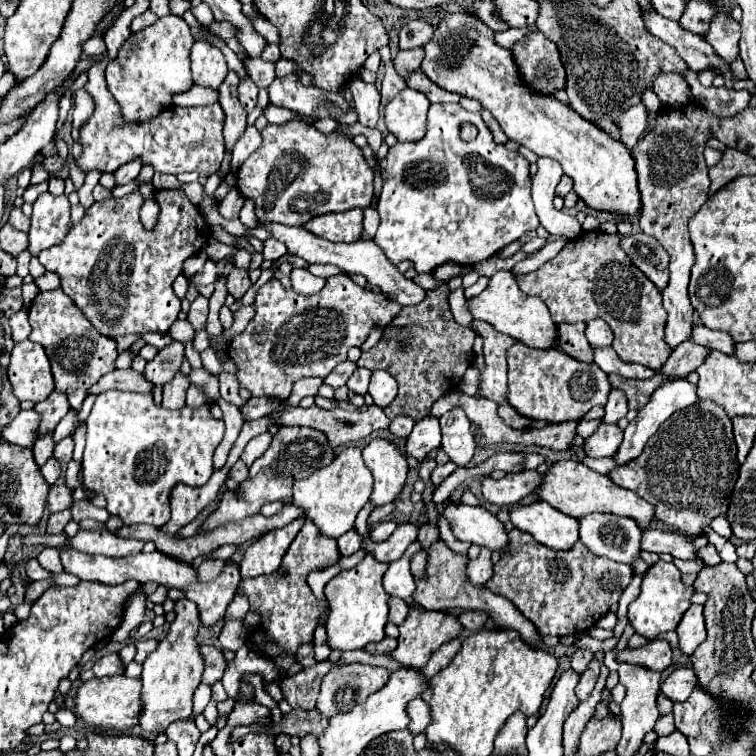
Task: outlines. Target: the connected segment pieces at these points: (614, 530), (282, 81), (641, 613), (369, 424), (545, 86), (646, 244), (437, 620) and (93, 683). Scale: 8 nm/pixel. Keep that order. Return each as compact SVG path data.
M596 512L580 518L580 540L596 556L632 564L640 556L640 526L634 518Z
M296 74L276 78L270 86L270 102L274 106L284 106L292 112L314 116L314 118L334 118L336 122L350 112L350 104L340 92L326 92L316 86L302 86Z
M658 560L654 566L650 566L646 570L644 580L642 580L642 592L640 592L640 596L628 606L628 618L630 618L630 622L632 622L632 626L634 626L634 630L638 634L654 640L662 632L676 630L676 626L680 624L684 612L690 606L692 594L694 594L694 588L686 586L682 582L680 570L672 562Z
M372 404L368 406L366 410L360 410L360 412L348 412L348 410L342 410L342 408L332 408L332 410L322 410L318 406L312 406L308 410L296 406L296 408L288 408L288 412L282 412L280 414L280 426L308 426L308 428L316 428L320 432L324 432L328 436L328 442L338 448L342 444L348 444L348 442L354 442L354 440L360 440L360 438L366 438L368 434L372 434L374 430L382 430L382 428L388 428L390 424L390 418L384 414L384 408Z
M534 32L532 36L526 36L520 40L520 44L514 44L512 56L520 68L522 80L542 94L552 94L556 88L564 88L564 66L560 64L560 54L556 44L552 44L542 32Z
M630 234L620 240L628 258L662 290L668 284L668 254L652 236Z
M412 610L408 614L408 620L398 626L400 628L400 638L398 638L398 648L390 652L388 656L400 662L402 666L414 666L414 668L424 668L430 660L430 656L444 644L450 642L452 638L458 638L462 632L460 622L456 620L454 614L450 612L428 612L428 610Z
M124 674L92 678L84 682L74 696L74 714L88 726L128 730L136 726L136 712L140 712L140 680L126 678Z

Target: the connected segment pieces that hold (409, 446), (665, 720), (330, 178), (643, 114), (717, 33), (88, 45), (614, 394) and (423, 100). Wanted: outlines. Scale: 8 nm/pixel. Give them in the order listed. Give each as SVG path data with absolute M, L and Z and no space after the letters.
M424 416L422 420L416 422L412 434L406 440L406 452L414 458L418 458L420 462L424 460L424 456L432 450L438 448L442 440L442 432L440 432L440 420L436 416Z
M666 714L666 716L660 716L654 730L658 732L658 736L666 736L674 730L674 716L672 714Z
M290 120L278 126L268 124L262 130L262 138L262 146L238 170L240 192L254 200L260 220L302 226L320 214L370 206L374 170L368 166L362 150L346 136L320 134L302 120Z
M644 104L632 106L620 120L620 132L622 132L622 144L626 148L634 148L636 142L646 134L648 130L648 110Z
M730 14L716 16L716 20L712 20L712 28L706 34L706 40L712 44L718 56L728 62L734 62L734 58L738 56L740 24Z
M99 34L93 35L89 40L82 44L82 52L91 56L104 53L106 46Z
M612 388L610 392L610 398L608 398L608 404L604 406L606 408L606 414L604 414L604 422L606 424L618 424L620 418L626 418L628 414L628 406L626 406L626 396Z
M404 88L384 110L388 130L398 142L418 142L426 134L430 100L412 88Z

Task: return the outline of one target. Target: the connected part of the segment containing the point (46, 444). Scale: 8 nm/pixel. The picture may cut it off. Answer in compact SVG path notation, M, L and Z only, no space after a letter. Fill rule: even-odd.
M44 436L44 440L36 440L34 442L34 460L38 466L42 466L50 456L52 456L52 450L54 450L54 442L52 442L52 436Z

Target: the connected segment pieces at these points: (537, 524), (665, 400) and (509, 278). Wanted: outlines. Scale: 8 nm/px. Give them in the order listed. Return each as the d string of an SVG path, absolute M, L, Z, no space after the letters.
M532 502L510 510L512 524L554 550L568 550L578 542L578 520L564 516L548 502Z
M678 378L678 380L674 380L674 382L666 382L666 384L662 384L660 388L656 388L656 392L652 394L650 402L638 412L638 416L636 416L636 418L628 424L628 428L624 430L624 442L622 442L620 450L616 452L616 462L618 462L618 464L626 464L626 462L638 458L638 456L642 454L642 450L644 450L648 438L658 430L658 426L660 426L664 420L668 420L674 412L678 412L678 410L682 410L682 408L688 408L690 404L694 404L694 402L698 402L698 400L700 400L700 398L698 398L698 386L692 384L692 382L688 382L686 378Z
M498 270L490 278L488 288L482 294L466 300L466 304L468 304L468 310L474 320L484 320L484 322L492 324L498 332L508 334L508 336L524 342L530 348L548 350L556 342L556 324L552 322L546 304L540 298L532 298L532 296L524 294L518 288L518 282L516 282L516 276L512 274L512 270Z

